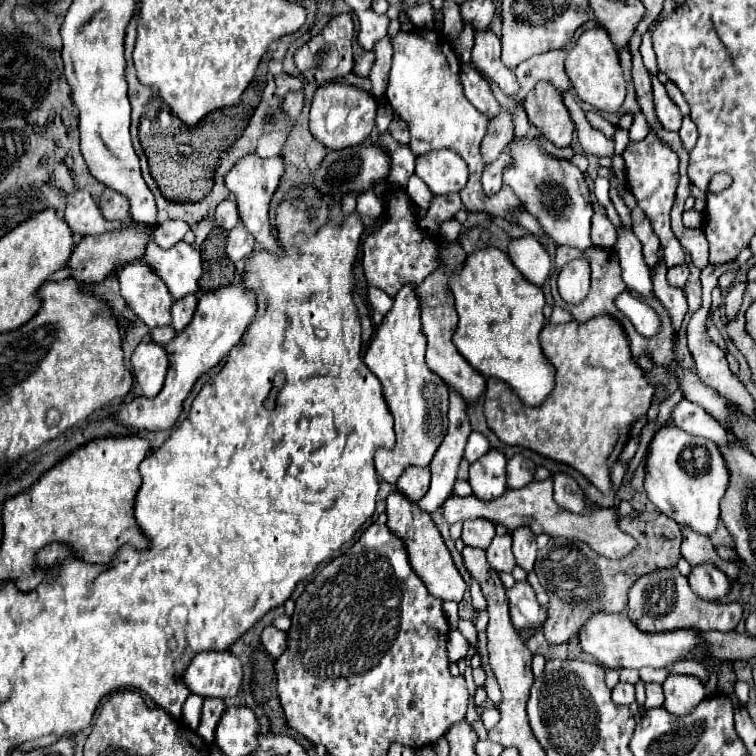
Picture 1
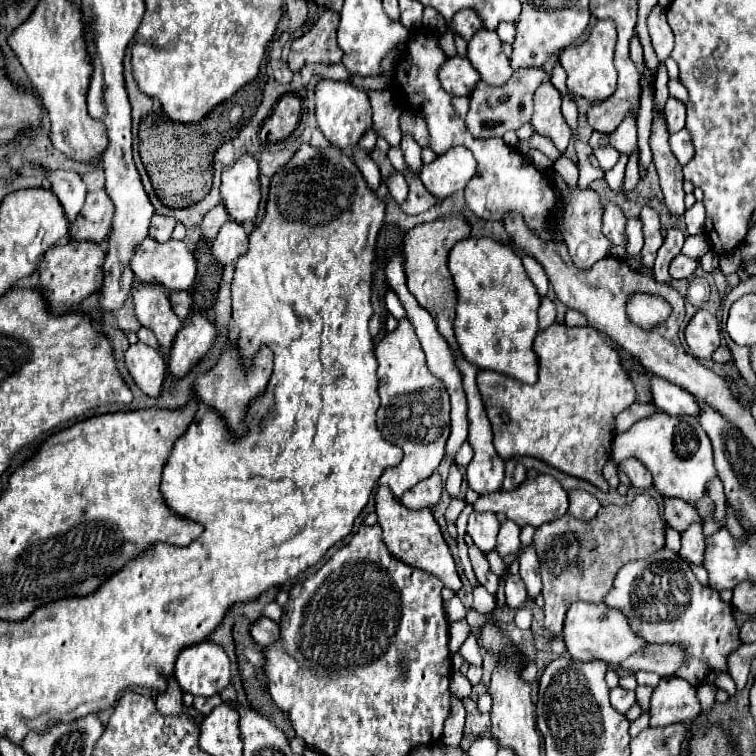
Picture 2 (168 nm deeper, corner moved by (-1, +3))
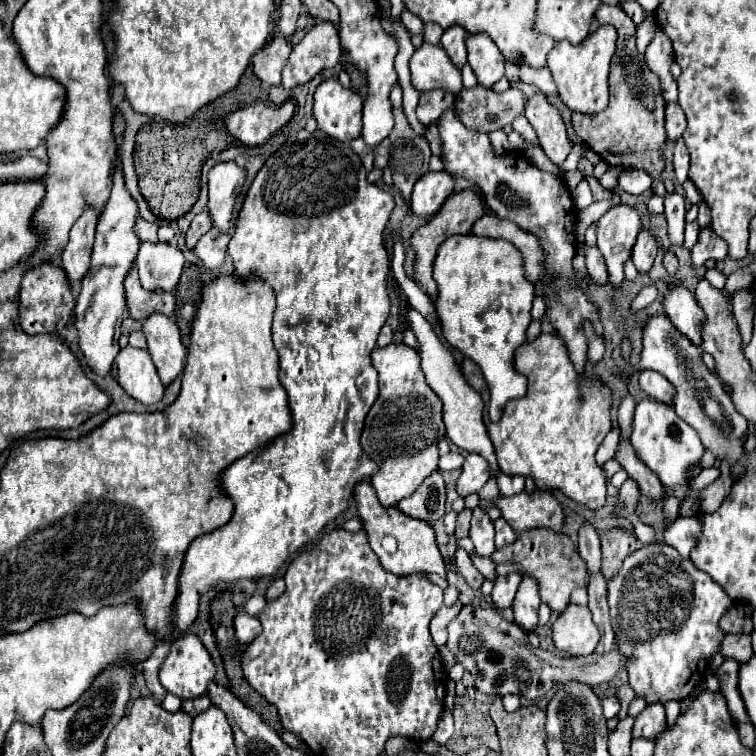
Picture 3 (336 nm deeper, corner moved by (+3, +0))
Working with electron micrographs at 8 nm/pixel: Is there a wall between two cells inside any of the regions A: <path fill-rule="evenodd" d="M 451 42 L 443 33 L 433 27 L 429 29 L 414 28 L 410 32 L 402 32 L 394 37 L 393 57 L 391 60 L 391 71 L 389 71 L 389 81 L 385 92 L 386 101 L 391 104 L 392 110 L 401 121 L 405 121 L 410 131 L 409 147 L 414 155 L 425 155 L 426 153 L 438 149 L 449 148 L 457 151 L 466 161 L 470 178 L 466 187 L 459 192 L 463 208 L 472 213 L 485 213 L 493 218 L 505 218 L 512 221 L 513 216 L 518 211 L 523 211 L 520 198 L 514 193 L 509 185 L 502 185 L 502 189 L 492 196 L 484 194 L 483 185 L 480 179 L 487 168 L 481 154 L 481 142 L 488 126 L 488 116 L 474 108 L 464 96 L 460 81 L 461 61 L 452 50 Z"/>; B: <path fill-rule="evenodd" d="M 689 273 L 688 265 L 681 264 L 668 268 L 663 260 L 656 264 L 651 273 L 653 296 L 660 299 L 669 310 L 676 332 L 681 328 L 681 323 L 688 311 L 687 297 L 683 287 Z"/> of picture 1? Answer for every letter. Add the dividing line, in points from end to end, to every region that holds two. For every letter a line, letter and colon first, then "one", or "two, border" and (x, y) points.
A: one
B: two, border (668, 268), (667, 280), (671, 284), (682, 288)

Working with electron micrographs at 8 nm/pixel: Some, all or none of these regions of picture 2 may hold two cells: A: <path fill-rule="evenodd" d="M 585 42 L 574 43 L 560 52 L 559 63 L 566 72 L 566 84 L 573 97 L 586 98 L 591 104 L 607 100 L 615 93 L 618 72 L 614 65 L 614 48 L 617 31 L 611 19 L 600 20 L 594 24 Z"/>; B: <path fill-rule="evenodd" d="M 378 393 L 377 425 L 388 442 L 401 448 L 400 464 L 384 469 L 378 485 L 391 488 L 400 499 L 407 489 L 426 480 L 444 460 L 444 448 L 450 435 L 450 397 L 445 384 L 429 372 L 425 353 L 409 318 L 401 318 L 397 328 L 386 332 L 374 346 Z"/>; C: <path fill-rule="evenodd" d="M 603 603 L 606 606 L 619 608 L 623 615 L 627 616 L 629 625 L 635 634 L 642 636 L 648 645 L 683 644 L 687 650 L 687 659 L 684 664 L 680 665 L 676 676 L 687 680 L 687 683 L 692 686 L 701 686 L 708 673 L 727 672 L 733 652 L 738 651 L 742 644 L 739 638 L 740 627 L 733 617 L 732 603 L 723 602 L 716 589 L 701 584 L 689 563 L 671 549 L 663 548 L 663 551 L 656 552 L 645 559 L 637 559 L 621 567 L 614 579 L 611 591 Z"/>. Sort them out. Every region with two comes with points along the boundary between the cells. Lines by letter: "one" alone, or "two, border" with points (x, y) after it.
A: one
B: one
C: one

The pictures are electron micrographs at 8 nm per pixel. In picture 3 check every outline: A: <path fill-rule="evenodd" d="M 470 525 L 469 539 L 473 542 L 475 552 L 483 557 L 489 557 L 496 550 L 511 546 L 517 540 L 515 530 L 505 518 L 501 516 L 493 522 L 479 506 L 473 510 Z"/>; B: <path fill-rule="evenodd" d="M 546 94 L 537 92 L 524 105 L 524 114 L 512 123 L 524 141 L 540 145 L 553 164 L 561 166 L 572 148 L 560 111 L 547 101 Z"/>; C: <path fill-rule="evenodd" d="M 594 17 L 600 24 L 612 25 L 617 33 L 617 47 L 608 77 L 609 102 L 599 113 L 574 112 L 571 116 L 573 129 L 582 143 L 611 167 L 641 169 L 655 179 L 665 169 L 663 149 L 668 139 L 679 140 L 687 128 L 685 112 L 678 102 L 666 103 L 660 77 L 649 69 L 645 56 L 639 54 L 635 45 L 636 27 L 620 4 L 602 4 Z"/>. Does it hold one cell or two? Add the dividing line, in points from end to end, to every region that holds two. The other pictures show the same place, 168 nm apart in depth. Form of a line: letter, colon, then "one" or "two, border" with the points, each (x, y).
A: two, border (494, 522), (493, 541), (496, 549)
B: two, border (524, 114), (532, 126), (539, 144)
C: two, border (667, 103), (665, 106), (664, 127), (668, 138)

